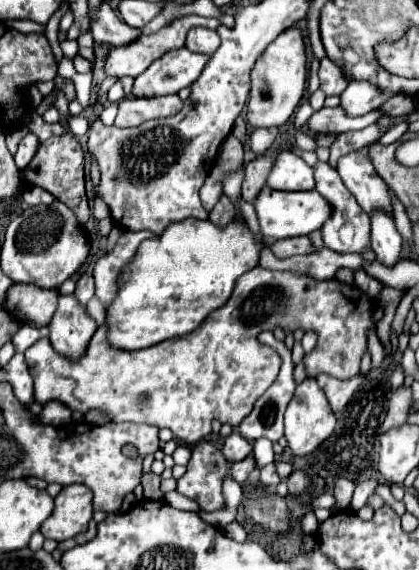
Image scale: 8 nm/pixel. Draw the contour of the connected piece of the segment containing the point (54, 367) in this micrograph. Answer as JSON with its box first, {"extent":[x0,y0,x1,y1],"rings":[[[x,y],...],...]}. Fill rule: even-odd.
{"extent":[26,266,376,444],"rings":[[[262,266],[252,268],[236,282],[236,288],[230,300],[216,312],[212,312],[194,332],[164,340],[156,346],[144,350],[118,350],[108,344],[108,324],[102,324],[88,344],[88,352],[80,362],[72,364],[64,356],[52,350],[52,344],[42,338],[34,342],[26,352],[26,362],[30,374],[34,378],[34,396],[36,402],[46,404],[48,400],[60,400],[72,410],[88,412],[90,408],[98,408],[106,412],[114,422],[144,422],[158,428],[170,428],[174,438],[184,440],[188,444],[196,444],[198,440],[210,434],[210,422],[218,418],[222,424],[238,426],[244,416],[254,408],[254,402],[270,388],[270,384],[278,376],[281,359],[274,350],[260,346],[256,336],[262,330],[282,328],[284,332],[294,334],[298,328],[304,332],[316,332],[318,342],[310,354],[304,356],[304,368],[308,378],[316,378],[320,372],[334,376],[338,380],[350,380],[358,374],[362,356],[368,352],[368,330],[376,328],[374,322],[374,306],[372,298],[352,284],[344,284],[340,280],[314,280],[306,274],[268,270]],[[342,354],[342,362],[338,368],[332,368],[332,356]]]}

